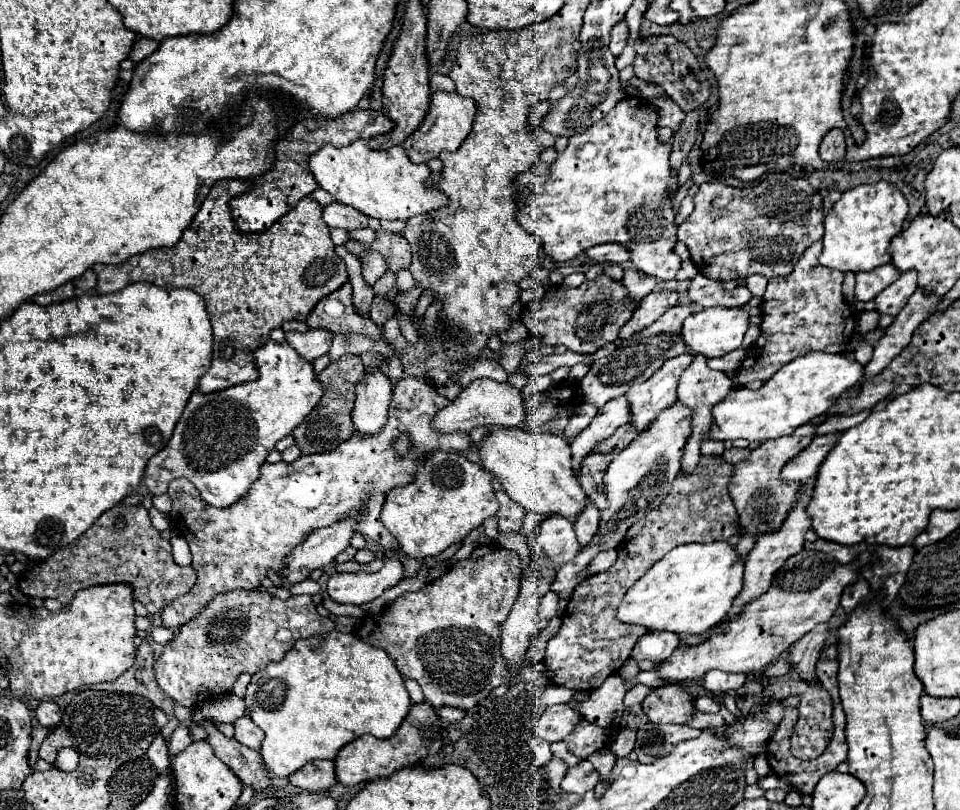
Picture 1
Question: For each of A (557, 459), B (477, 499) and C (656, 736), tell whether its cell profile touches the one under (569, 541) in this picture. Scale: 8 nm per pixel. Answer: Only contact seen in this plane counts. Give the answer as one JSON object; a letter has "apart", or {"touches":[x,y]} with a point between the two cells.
{"A":{"touches":[561,516]},"B":"apart","C":"apart"}

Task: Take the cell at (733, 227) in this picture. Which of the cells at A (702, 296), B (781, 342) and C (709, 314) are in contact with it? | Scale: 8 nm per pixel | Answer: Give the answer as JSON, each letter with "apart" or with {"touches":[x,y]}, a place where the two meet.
{"A":{"touches":[709,277]},"B":{"touches":[796,262]},"C":"apart"}

